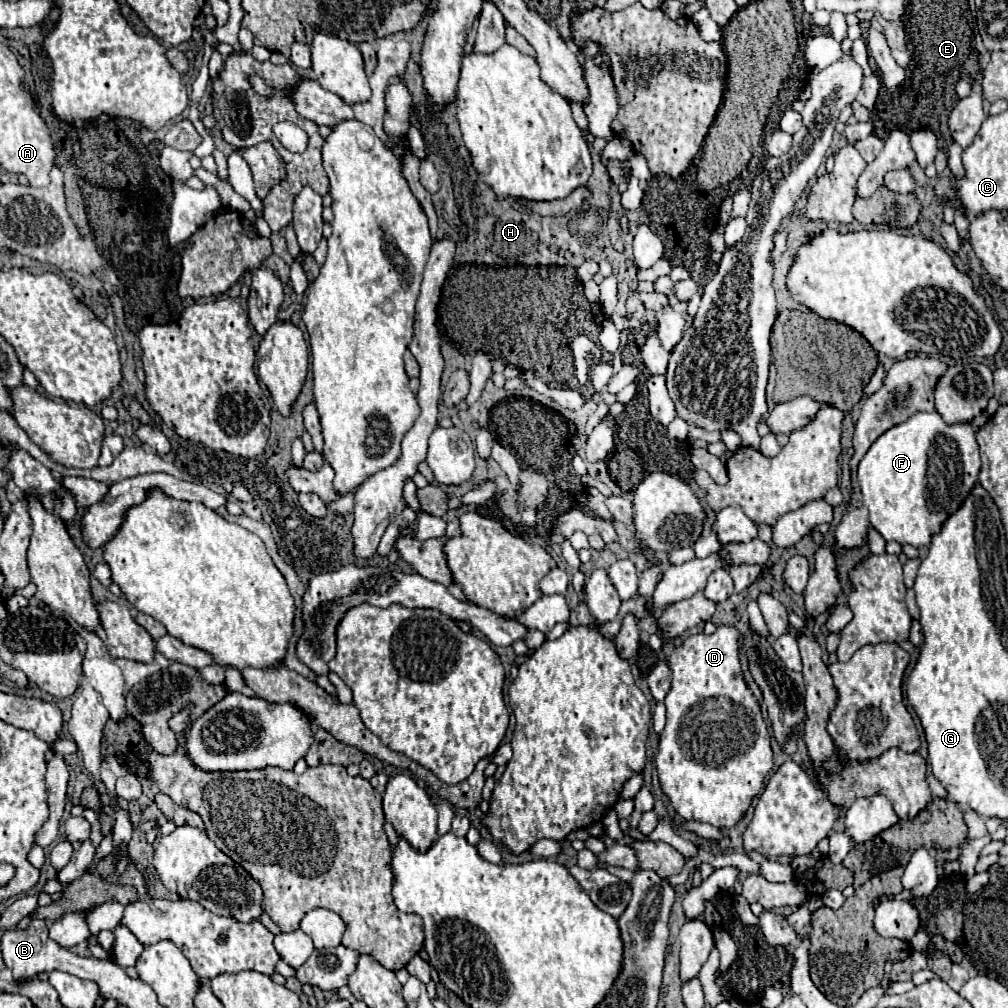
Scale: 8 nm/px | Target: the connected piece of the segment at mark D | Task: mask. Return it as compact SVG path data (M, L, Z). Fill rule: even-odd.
M718 626L710 636L694 634L686 638L672 652L668 666L672 672L672 686L664 700L666 728L660 736L656 754L660 788L684 820L706 822L716 828L732 828L750 808L752 798L764 788L764 778L772 770L770 734L762 720L760 704L742 676L738 630L732 626Z

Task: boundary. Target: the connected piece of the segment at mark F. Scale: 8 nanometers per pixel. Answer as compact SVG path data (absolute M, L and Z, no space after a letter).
M916 412L904 424L884 432L858 464L858 486L870 524L886 538L914 548L928 548L930 536L940 530L944 520L958 510L980 474L980 454L974 428L970 424L948 426L938 412Z

